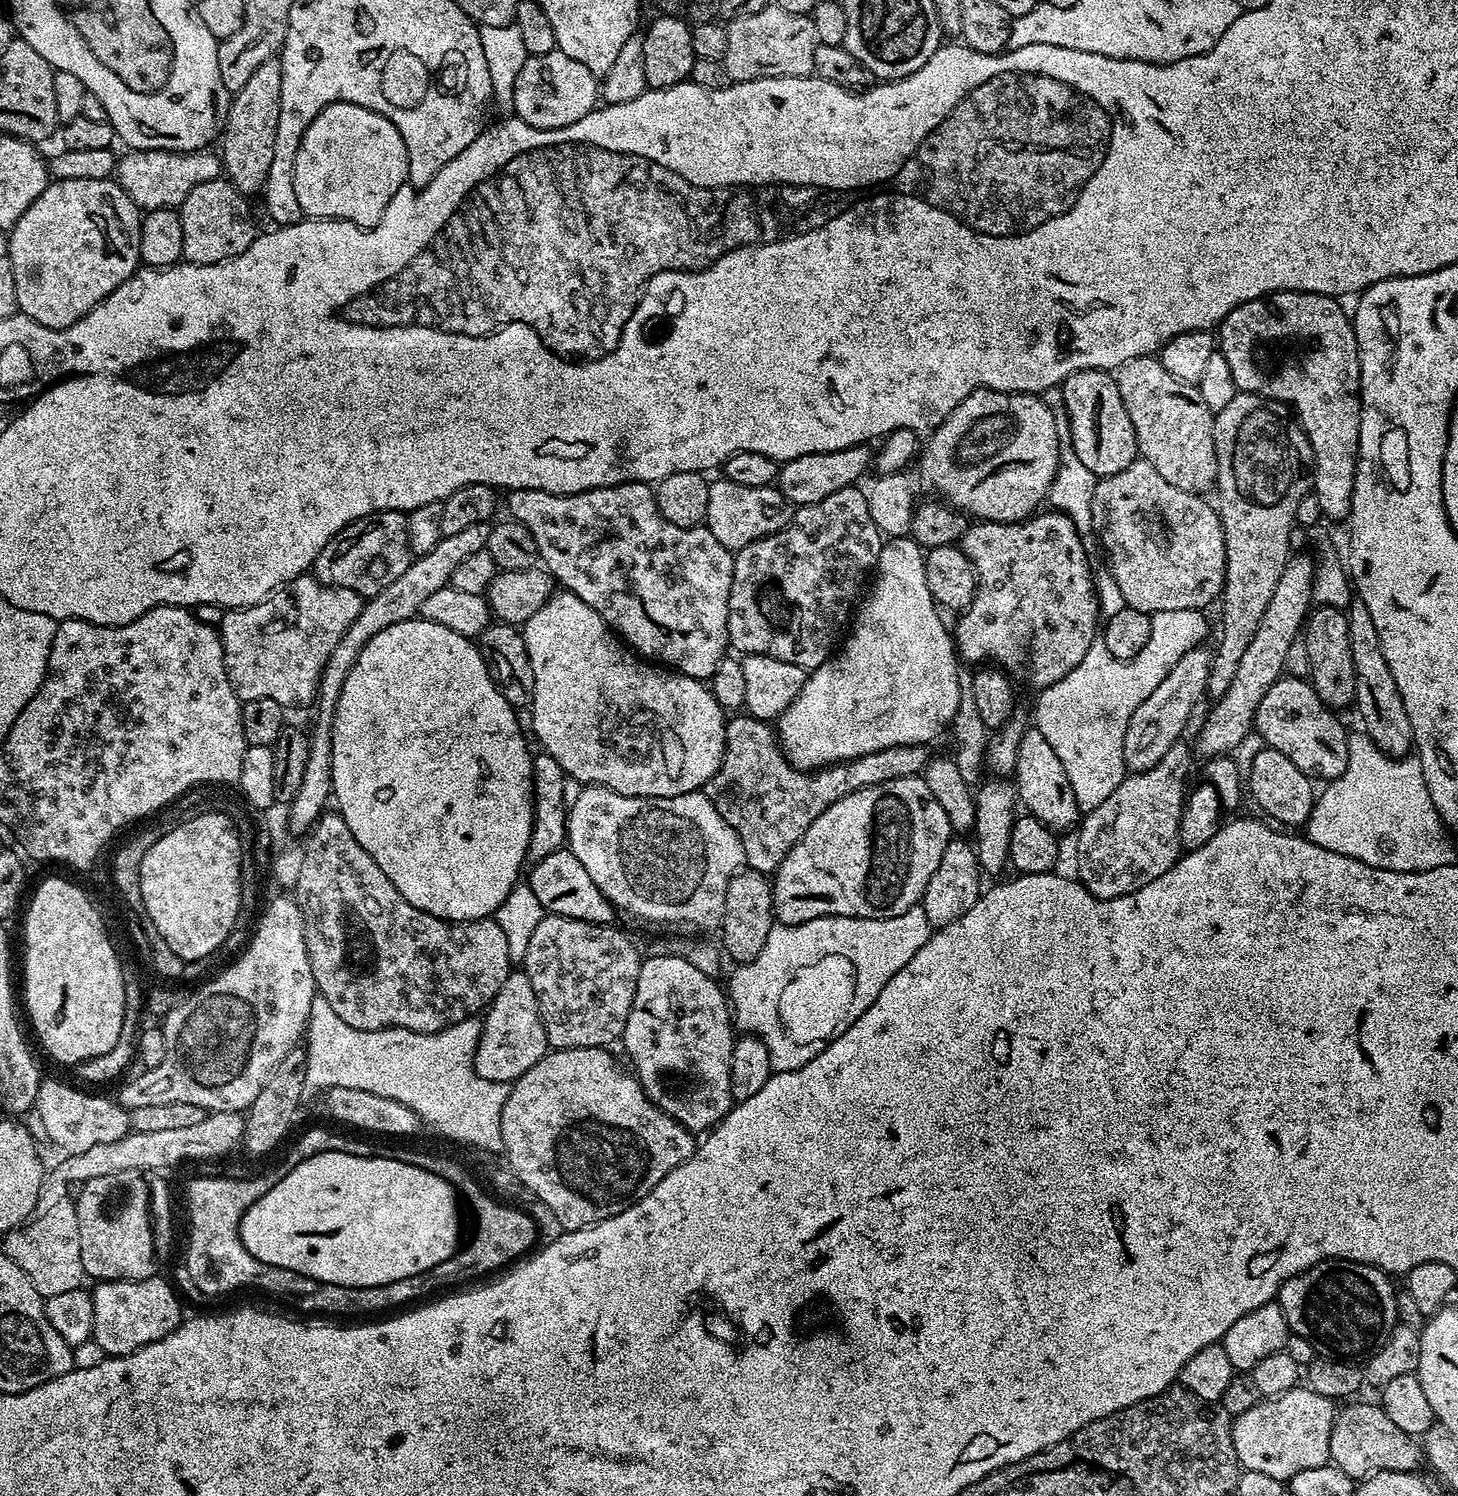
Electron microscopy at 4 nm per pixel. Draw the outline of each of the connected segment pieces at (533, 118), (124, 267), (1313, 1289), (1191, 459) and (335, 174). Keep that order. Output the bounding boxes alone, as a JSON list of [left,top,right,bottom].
[[514,50,598,128],[7,179,141,328],[1278,1260,1398,1362],[1115,356,1216,494],[292,103,408,228]]

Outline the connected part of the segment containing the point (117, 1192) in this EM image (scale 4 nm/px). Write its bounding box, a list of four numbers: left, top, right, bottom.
[75,1170,172,1280]

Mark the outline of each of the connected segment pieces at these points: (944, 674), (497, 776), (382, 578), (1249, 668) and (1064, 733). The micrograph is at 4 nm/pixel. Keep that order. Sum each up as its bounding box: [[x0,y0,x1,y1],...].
[[778,534,962,770],[332,618,534,922],[314,512,414,596],[1200,555,1317,757],[1034,608,1208,813]]

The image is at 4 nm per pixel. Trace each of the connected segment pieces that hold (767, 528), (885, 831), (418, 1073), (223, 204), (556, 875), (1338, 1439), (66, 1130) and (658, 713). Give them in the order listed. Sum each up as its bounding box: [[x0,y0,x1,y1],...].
[[705,478,794,550],[772,775,954,924],[304,994,509,1154],[178,178,258,264],[526,847,618,924],[1330,1402,1422,1480],[34,1079,132,1156],[522,590,726,796]]

